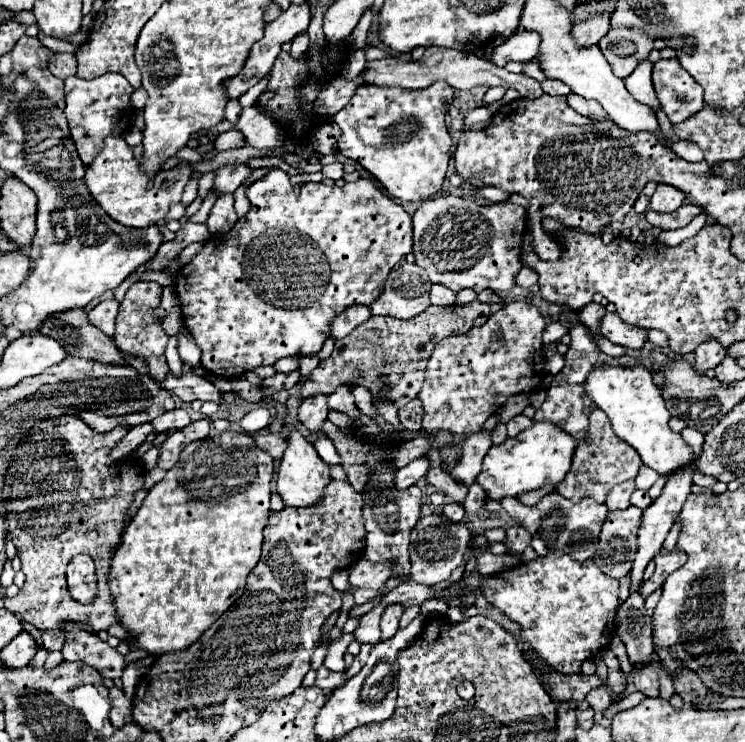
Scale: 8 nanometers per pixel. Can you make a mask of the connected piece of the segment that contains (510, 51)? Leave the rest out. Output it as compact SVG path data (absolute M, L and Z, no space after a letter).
M519 30L511 38L507 38L501 46L495 48L491 62L495 62L497 66L505 66L505 62L509 60L531 60L539 52L539 42L541 36L537 36L537 32Z

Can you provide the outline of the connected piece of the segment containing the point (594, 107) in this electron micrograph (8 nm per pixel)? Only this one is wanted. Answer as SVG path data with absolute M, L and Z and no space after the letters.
M569 94L569 96L567 96L567 102L569 102L569 106L571 106L575 112L579 112L581 116L587 116L587 118L599 120L599 122L609 120L609 114L607 114L607 112L601 108L601 104L597 104L595 100L587 100L587 98L581 98L581 96L577 96L577 94Z

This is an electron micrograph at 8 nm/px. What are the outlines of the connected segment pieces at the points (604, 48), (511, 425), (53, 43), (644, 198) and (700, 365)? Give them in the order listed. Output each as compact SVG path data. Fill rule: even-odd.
M629 28L609 30L607 36L599 42L599 48L607 62L613 68L613 74L619 78L629 76L637 64L645 62L653 50L653 38L637 34Z
M519 414L519 416L515 416L515 418L511 418L511 420L507 422L507 436L513 438L513 436L517 436L519 432L523 432L525 428L531 428L531 426L533 426L533 420L527 418L527 416L523 416L523 414Z
M39 32L37 38L39 38L41 42L45 42L45 46L47 46L49 50L53 50L53 52L71 52L71 54L75 54L75 52L79 50L77 44L63 42L63 40L57 40L57 38L49 38L49 36L45 36L43 32Z
M649 182L645 188L643 188L643 192L641 192L641 196L637 198L637 202L635 202L635 206L633 206L633 210L635 212L639 212L639 214L645 214L647 212L647 208L649 208L649 198L651 198L651 194L655 192L655 182Z
M705 340L705 344L699 344L699 348L695 350L695 370L703 374L707 368L715 368L725 356L727 348L721 348L717 340Z

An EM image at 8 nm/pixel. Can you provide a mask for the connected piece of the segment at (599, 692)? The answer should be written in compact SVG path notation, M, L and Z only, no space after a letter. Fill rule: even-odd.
M605 684L593 688L593 692L589 692L589 696L587 696L585 700L589 702L589 706L591 706L593 710L599 710L599 712L603 712L605 708L611 706L611 700L609 700L609 694L607 694L607 690L605 690Z

